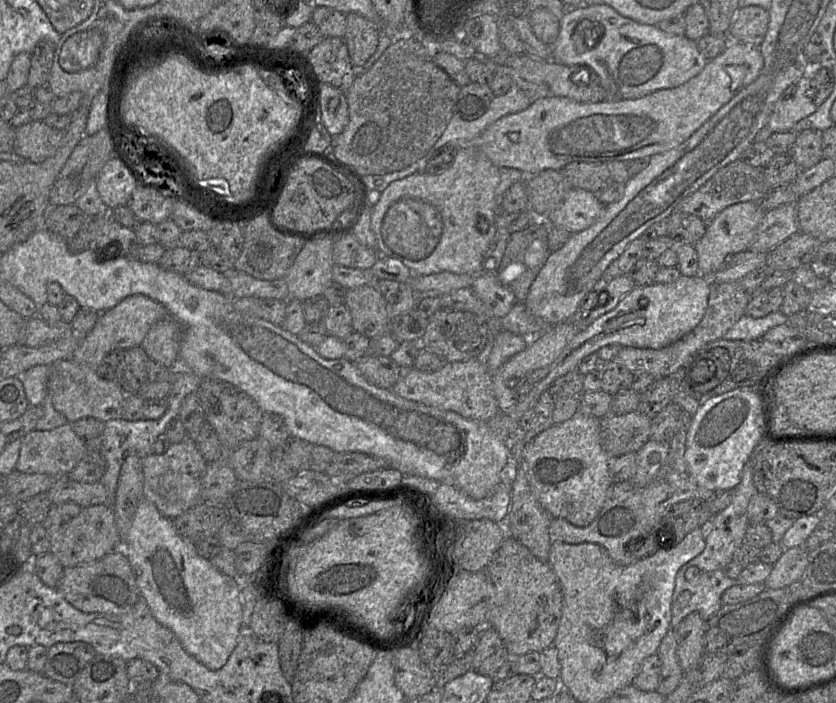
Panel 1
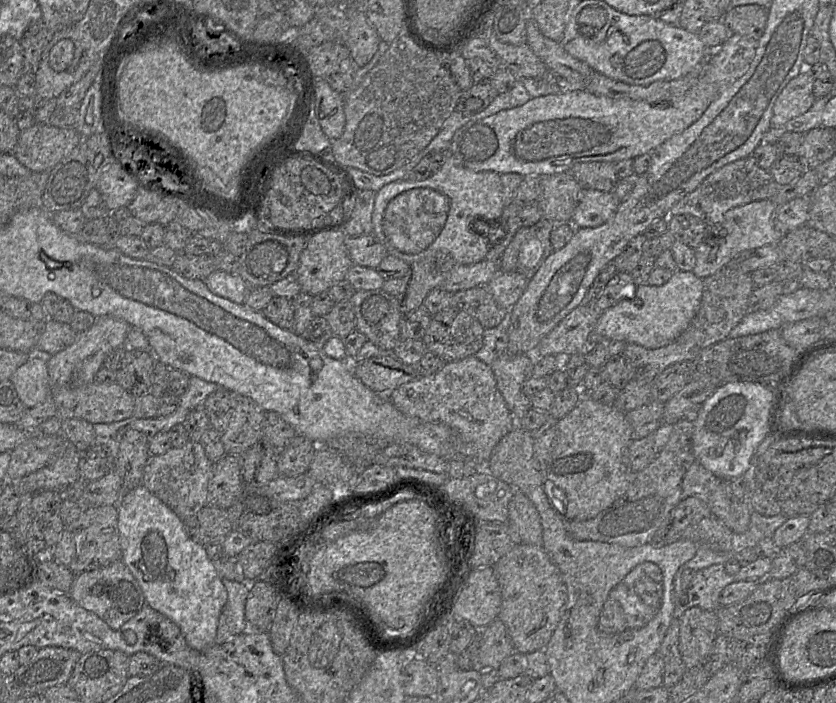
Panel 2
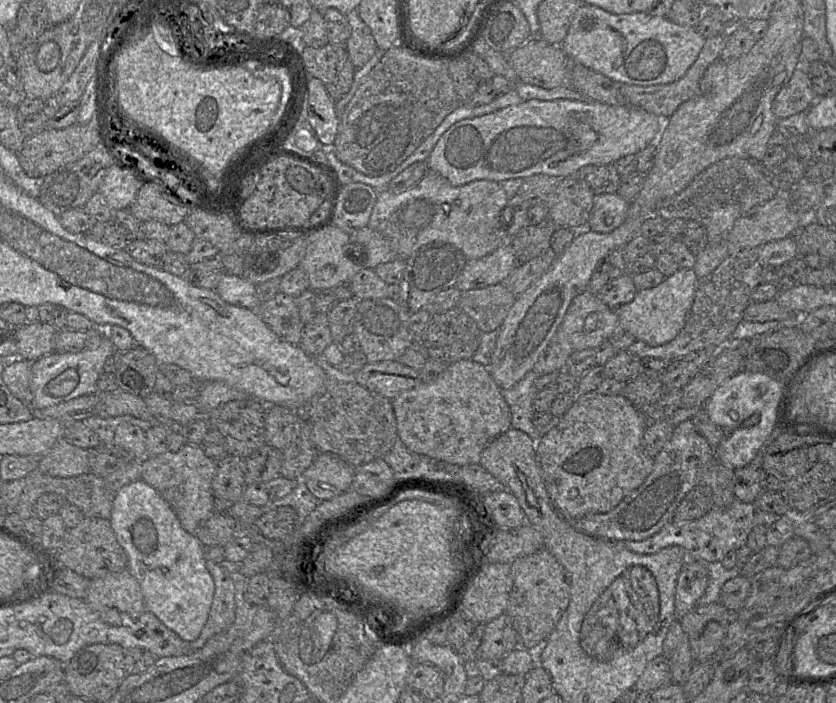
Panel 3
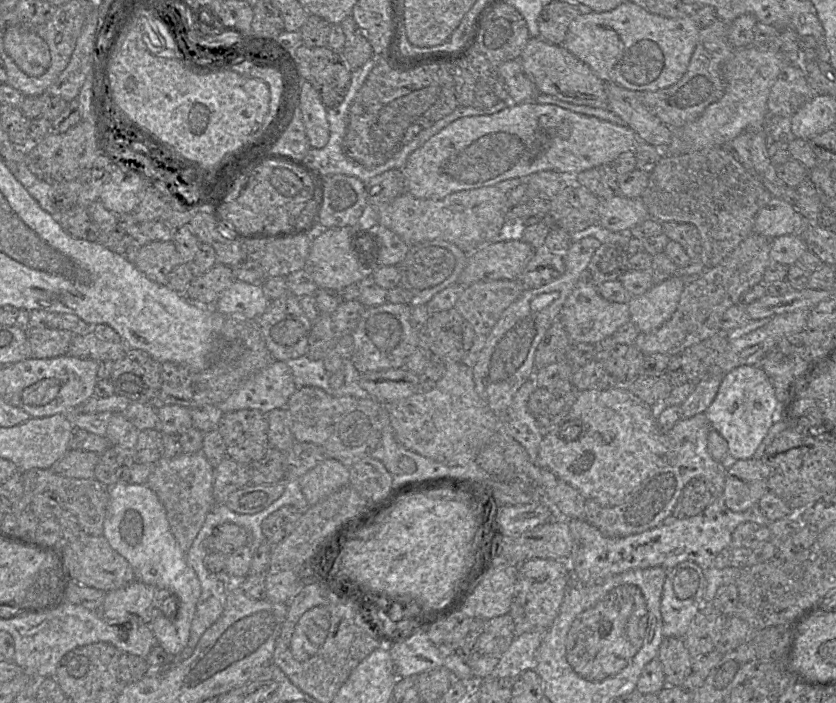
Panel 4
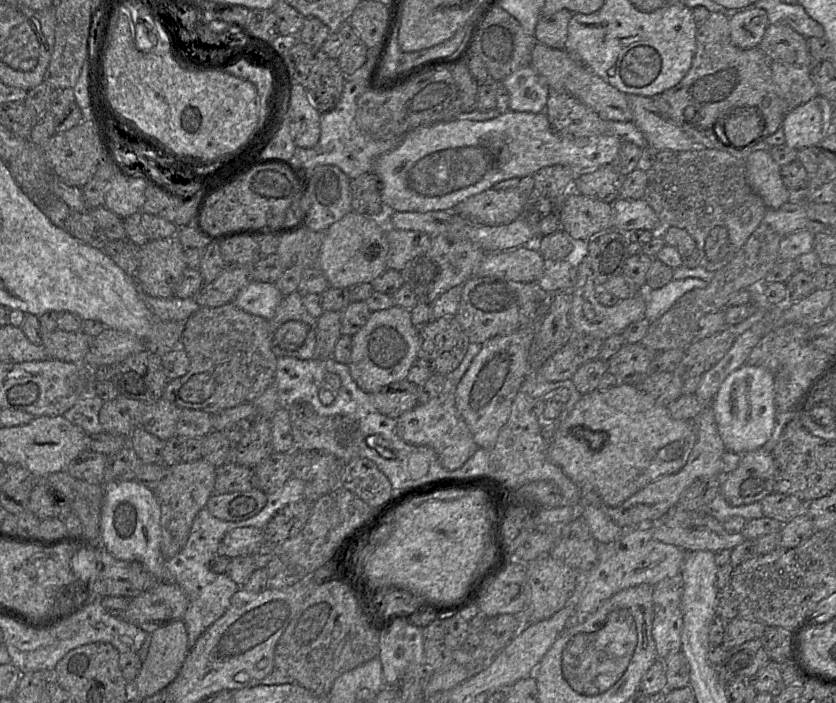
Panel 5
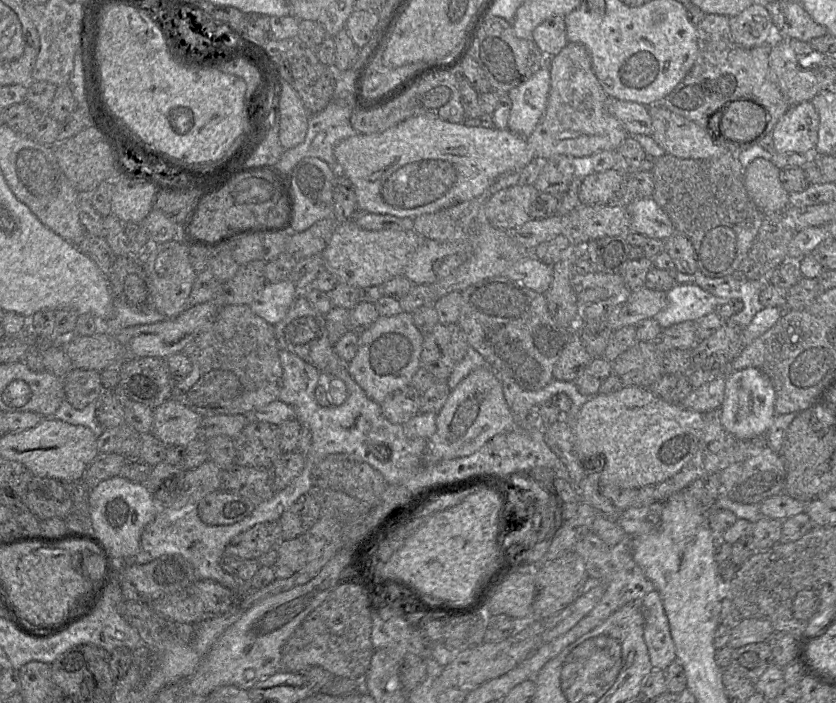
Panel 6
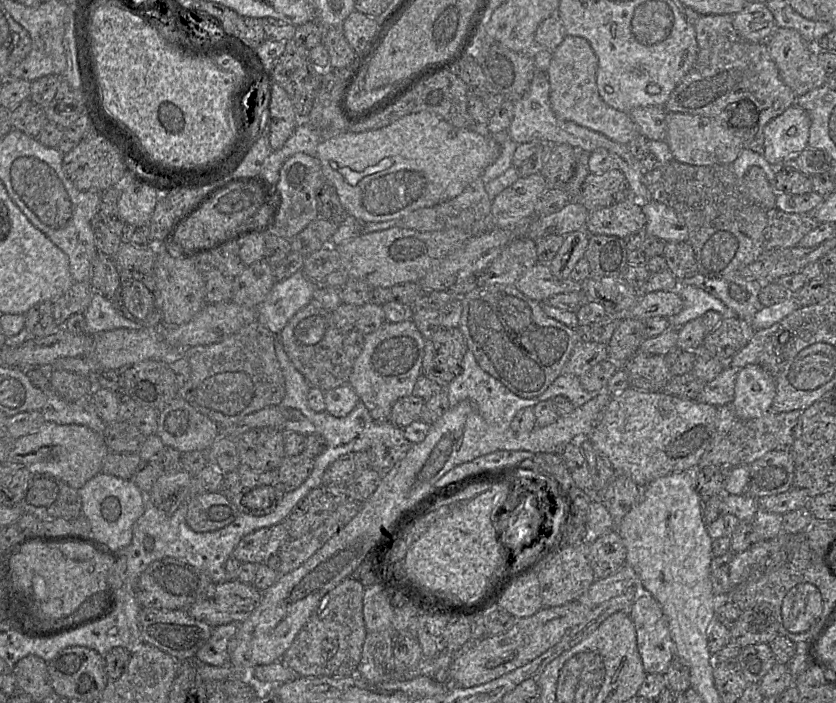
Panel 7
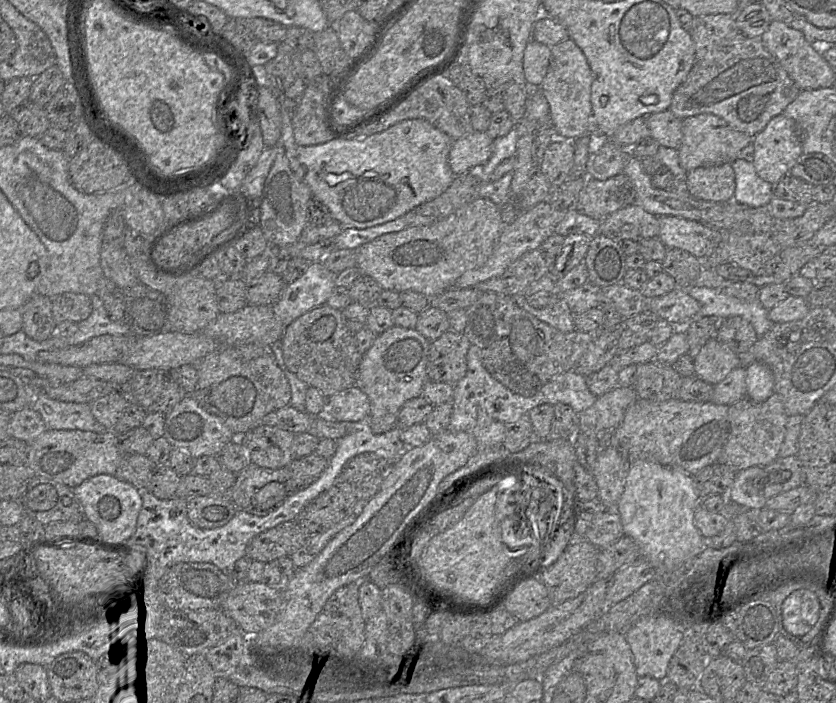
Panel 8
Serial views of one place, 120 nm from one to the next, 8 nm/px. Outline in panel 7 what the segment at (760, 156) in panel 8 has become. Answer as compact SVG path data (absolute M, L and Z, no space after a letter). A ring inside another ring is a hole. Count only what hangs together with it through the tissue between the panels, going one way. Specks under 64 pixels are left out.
M796 104L789 107L781 115L771 120L764 128L764 158L774 167L783 167L783 163L791 156L808 147L811 119L808 112Z

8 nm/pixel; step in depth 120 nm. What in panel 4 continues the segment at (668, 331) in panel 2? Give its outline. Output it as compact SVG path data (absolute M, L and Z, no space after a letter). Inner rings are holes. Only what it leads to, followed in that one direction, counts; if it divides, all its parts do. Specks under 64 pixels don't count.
M678 274L655 284L628 303L630 321L640 332L649 333L665 323L676 310L685 282Z

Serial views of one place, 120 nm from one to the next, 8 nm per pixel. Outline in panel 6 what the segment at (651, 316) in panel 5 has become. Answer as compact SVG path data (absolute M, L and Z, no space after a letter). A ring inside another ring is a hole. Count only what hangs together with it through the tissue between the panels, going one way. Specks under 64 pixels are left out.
M675 284L666 292L667 306L655 319L662 329L699 318L717 309L724 301L696 284Z

